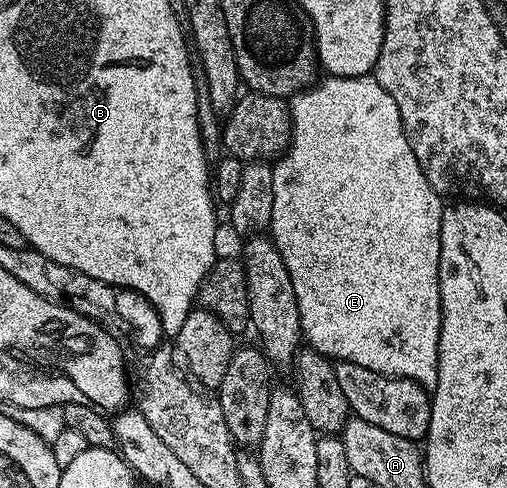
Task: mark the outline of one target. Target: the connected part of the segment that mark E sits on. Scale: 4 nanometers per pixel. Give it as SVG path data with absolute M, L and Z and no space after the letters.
M375 75L367 76L328 76L321 79L319 83L311 88L305 88L304 92L308 96L308 108L290 108L292 118L292 134L286 151L275 161L272 173L274 174L274 210L272 211L272 222L270 225L271 239L275 240L276 248L282 254L282 262L286 262L286 270L290 274L290 282L294 282L294 298L298 302L298 314L300 315L300 330L307 347L313 348L316 352L321 352L324 356L339 362L349 360L358 366L366 366L366 370L380 372L383 376L401 376L407 380L419 380L425 386L435 385L438 378L438 338L440 337L440 327L442 326L442 306L440 305L440 284L436 281L438 266L440 265L440 245L438 238L442 234L442 214L446 204L440 193L426 182L426 174L422 174L422 166L418 166L418 158L414 158L414 150L410 150L410 142L404 133L402 118L398 114L398 106L387 98L380 100L356 100L353 104L347 104L340 100L340 92L368 92L371 88L377 87Z

